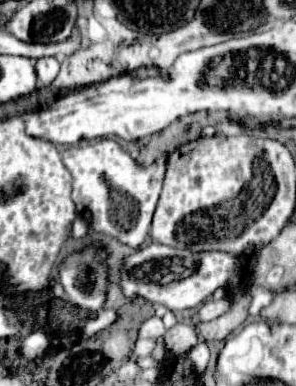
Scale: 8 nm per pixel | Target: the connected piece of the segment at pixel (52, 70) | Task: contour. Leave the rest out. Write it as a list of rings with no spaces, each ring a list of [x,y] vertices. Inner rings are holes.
[[[40,58],[36,62],[36,74],[38,74],[38,80],[48,86],[52,84],[52,80],[58,76],[58,70],[60,70],[60,64],[56,58]]]

